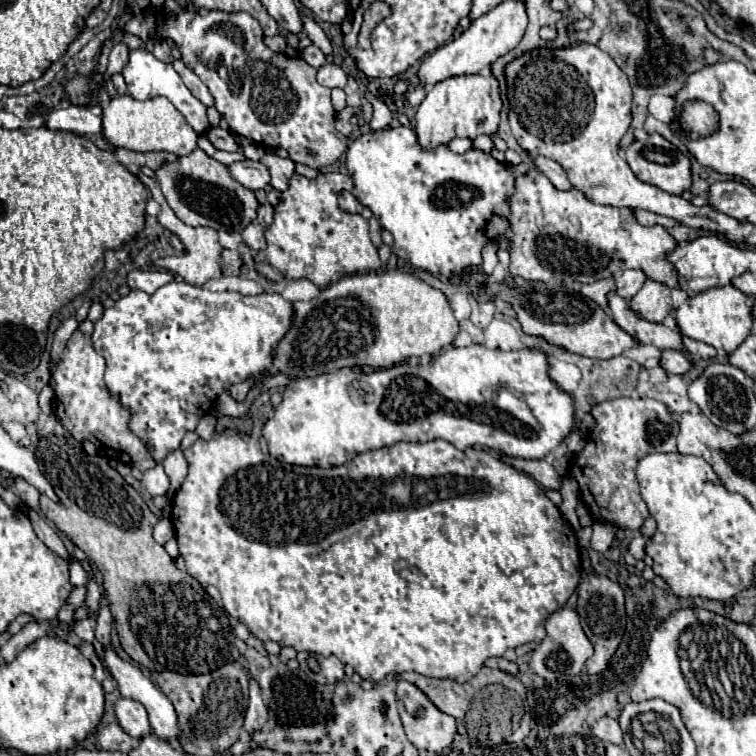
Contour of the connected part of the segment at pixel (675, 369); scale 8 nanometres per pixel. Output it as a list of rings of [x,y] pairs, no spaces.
[[[664,350],[660,356],[660,368],[666,374],[684,374],[690,370],[690,354],[688,352],[676,352],[676,350]]]

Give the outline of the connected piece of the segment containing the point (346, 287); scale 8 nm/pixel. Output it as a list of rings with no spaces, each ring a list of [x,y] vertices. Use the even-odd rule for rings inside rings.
[[[362,274],[346,276],[330,284],[318,298],[294,302],[288,334],[274,346],[268,374],[308,378],[346,366],[392,368],[396,358],[434,356],[450,346],[458,334],[458,322],[446,296],[410,274]]]

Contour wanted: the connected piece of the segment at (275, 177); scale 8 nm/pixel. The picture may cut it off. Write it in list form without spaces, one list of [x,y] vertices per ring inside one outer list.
[[[264,154],[260,158],[260,162],[268,168],[272,180],[272,188],[276,190],[286,190],[288,188],[288,180],[294,174],[294,162],[290,158],[280,158],[278,154]]]

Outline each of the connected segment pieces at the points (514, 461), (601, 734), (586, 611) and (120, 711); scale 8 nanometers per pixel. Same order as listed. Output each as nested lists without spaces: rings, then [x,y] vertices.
[[[502,456],[502,460],[506,464],[510,464],[510,466],[514,466],[516,470],[524,470],[526,474],[530,474],[544,488],[560,490],[560,486],[562,486],[562,480],[556,474],[554,466],[548,464],[548,462],[544,462],[544,460],[522,460],[522,458],[508,458],[508,456]]]
[[[602,716],[600,720],[594,722],[592,734],[604,742],[612,742],[622,746],[622,730],[618,728],[618,720],[612,720],[608,716]]]
[[[590,574],[578,586],[578,606],[576,606],[576,610],[580,614],[582,628],[584,628],[584,632],[588,636],[588,640],[594,646],[594,656],[586,662],[586,670],[588,670],[588,674],[600,674],[608,666],[610,658],[614,656],[614,652],[616,652],[616,648],[618,648],[618,644],[622,640],[624,628],[626,628],[624,592],[618,586],[618,582],[612,582],[606,576]]]
[[[120,698],[114,706],[114,712],[116,712],[116,718],[118,718],[118,724],[120,728],[134,736],[134,738],[142,738],[144,734],[148,734],[152,728],[150,728],[150,722],[148,722],[148,714],[146,714],[146,708],[134,700],[128,700],[128,698]]]

